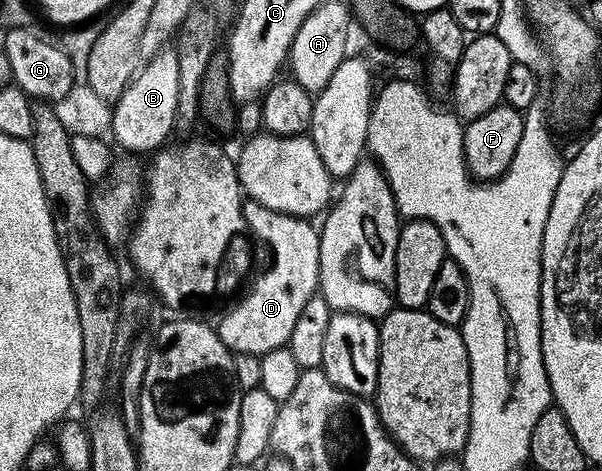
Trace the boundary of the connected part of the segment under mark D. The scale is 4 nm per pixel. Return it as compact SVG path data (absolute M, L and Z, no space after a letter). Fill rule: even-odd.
M253 201L243 202L242 212L253 242L270 254L270 264L266 271L253 276L242 298L216 323L216 330L220 341L231 353L239 351L263 356L272 349L289 344L296 317L300 317L300 309L304 309L304 305L308 305L308 301L319 290L319 232L315 224L313 227L310 224L313 222L305 218L274 212Z

